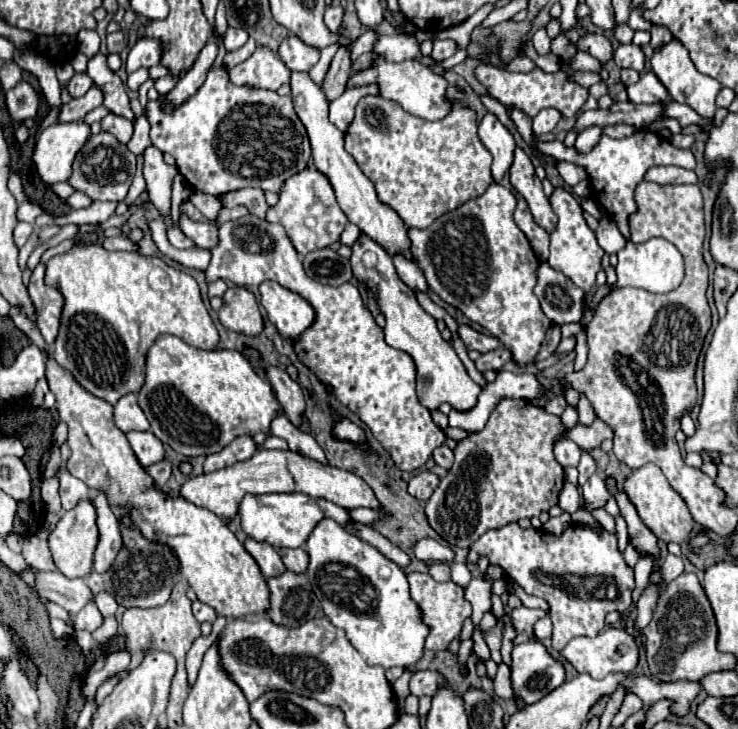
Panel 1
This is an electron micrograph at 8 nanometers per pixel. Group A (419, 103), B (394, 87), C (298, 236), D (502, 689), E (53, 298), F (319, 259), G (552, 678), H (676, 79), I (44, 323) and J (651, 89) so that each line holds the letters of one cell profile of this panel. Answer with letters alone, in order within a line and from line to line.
A B
C
D
E I
F
G
H
J

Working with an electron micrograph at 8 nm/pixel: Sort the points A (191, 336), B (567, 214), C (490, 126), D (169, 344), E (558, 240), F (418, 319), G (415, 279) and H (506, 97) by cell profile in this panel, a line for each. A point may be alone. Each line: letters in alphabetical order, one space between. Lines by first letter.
A
B E
C
D
F
G
H

